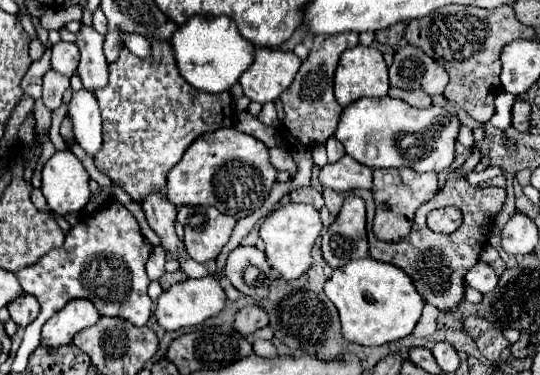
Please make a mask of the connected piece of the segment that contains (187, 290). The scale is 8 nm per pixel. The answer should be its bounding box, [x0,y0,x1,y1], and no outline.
[154,274,226,330]

